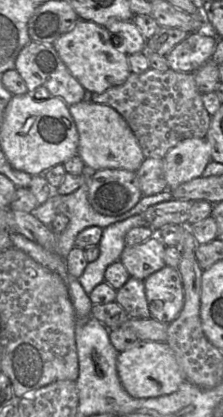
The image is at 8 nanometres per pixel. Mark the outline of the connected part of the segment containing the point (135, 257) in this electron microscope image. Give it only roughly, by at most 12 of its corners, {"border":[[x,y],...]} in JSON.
{"border":[[154,235],[126,246],[120,261],[145,280],[166,265],[166,246]]}

